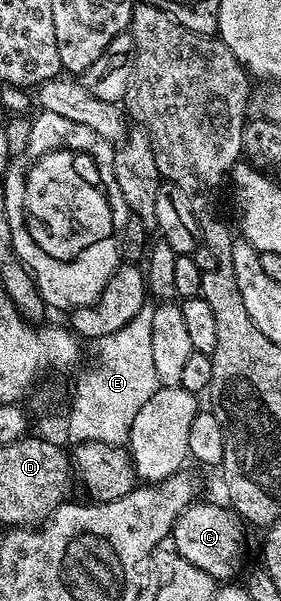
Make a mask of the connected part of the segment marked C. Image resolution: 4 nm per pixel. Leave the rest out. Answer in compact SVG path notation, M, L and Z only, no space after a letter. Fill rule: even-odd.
M202 500L187 506L185 512L181 512L181 516L176 520L169 537L175 542L175 554L182 561L201 568L201 572L209 572L209 576L227 584L243 566L245 523L234 510L223 506L214 506L213 503Z

